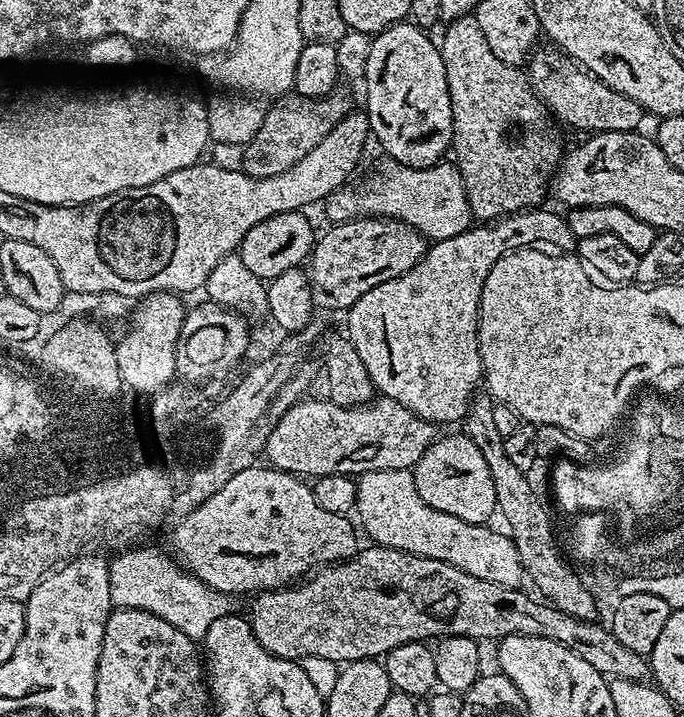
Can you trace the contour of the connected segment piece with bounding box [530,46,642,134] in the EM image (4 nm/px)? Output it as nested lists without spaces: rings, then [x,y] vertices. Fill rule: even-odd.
[[[541,47],[531,57],[530,79],[533,90],[537,92],[549,111],[558,120],[560,118],[561,125],[569,124],[570,127],[584,132],[580,134],[634,132],[641,127],[642,109],[638,106],[638,102],[626,98],[626,94],[618,94],[618,90],[607,88],[598,77],[587,72],[575,60],[565,56],[555,47],[547,47],[544,49]]]

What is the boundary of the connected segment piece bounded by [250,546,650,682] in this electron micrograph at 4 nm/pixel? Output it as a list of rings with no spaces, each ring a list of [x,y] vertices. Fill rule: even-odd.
[[[361,547],[351,560],[321,568],[311,578],[295,586],[261,591],[253,599],[257,600],[252,604],[250,615],[258,642],[270,654],[282,659],[303,662],[313,656],[345,666],[356,660],[384,658],[388,652],[402,647],[404,643],[428,642],[431,636],[468,636],[477,642],[499,642],[508,636],[533,636],[550,638],[574,650],[574,654],[586,658],[586,662],[590,662],[590,666],[594,666],[594,670],[606,678],[641,682],[649,679],[649,661],[634,654],[634,650],[627,646],[622,646],[616,635],[596,620],[579,620],[535,595],[527,596],[520,588],[507,588],[474,578],[474,574],[466,574],[466,570],[458,570],[458,566],[450,566],[450,562],[445,560],[414,556],[397,548],[367,547]]]

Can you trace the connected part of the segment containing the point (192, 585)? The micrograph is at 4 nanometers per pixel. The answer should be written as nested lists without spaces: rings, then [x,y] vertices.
[[[132,547],[111,557],[108,573],[113,609],[146,610],[170,622],[170,626],[182,630],[192,640],[203,641],[214,620],[233,611],[234,606],[228,601],[231,599],[185,572],[167,551],[146,547]]]

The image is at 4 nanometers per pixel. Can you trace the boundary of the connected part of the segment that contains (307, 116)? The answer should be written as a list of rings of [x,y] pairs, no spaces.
[[[295,94],[279,96],[270,106],[266,118],[262,118],[258,134],[243,145],[242,171],[254,178],[274,178],[274,174],[282,174],[302,162],[302,158],[306,158],[306,154],[310,154],[310,150],[314,150],[314,146],[318,146],[318,142],[322,142],[322,138],[326,138],[326,134],[330,134],[350,111],[347,98],[340,95],[320,96],[317,100]]]

